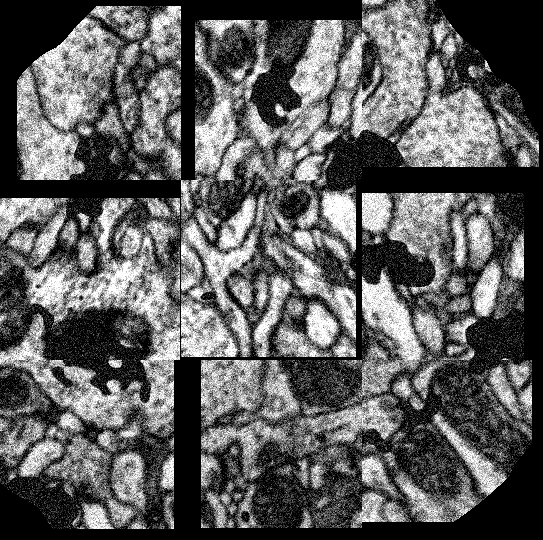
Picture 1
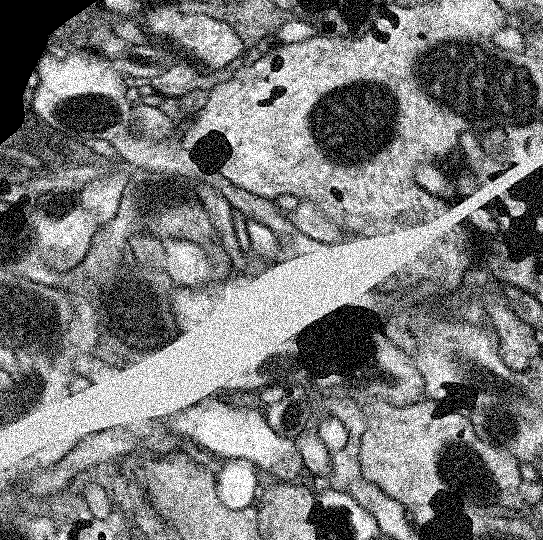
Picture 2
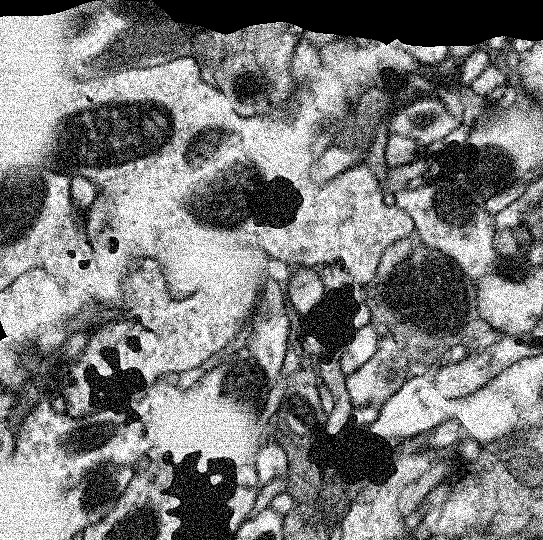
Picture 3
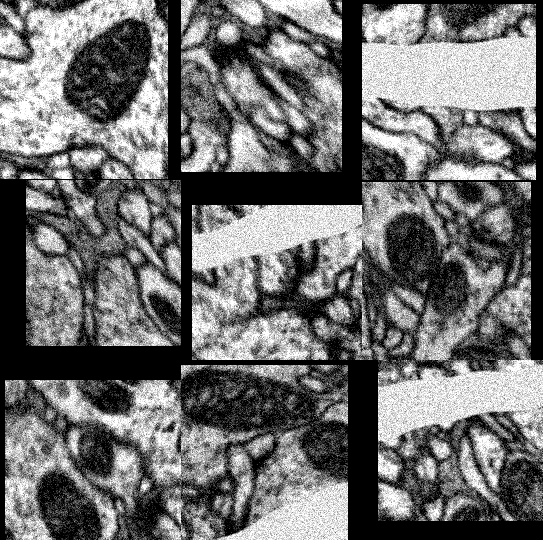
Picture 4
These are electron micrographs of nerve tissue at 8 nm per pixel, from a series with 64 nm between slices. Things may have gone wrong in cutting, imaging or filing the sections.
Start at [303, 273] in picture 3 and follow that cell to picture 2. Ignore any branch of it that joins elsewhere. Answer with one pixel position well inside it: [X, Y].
[264, 242]

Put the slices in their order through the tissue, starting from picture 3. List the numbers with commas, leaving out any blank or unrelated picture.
3, 4, 1, 2

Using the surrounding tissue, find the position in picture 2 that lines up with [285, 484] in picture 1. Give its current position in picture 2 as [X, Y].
[98, 127]

